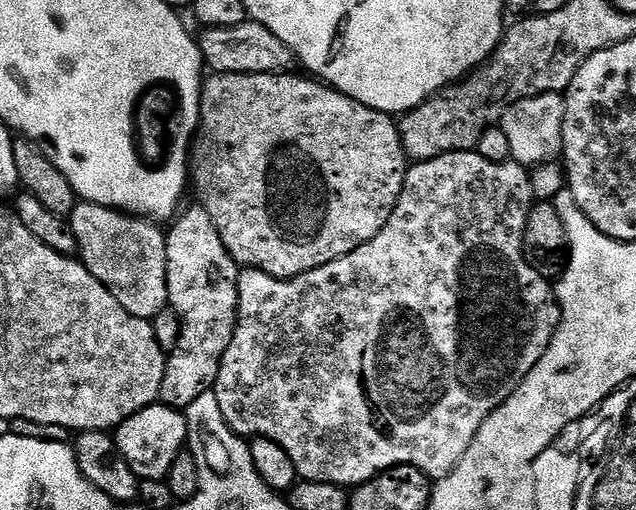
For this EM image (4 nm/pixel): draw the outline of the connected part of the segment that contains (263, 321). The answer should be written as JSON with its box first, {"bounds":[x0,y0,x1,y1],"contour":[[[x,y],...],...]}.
{"bounds":[216,150,562,486],"contour":[[[478,150],[449,152],[440,158],[419,160],[407,167],[406,184],[402,187],[398,205],[395,206],[394,213],[388,218],[384,230],[380,230],[380,234],[376,234],[376,238],[364,242],[364,246],[352,250],[352,254],[344,254],[332,262],[316,266],[314,270],[308,270],[299,276],[291,276],[289,279],[273,276],[265,272],[262,268],[246,268],[238,277],[238,325],[234,331],[232,342],[222,359],[218,383],[216,385],[220,410],[224,410],[224,418],[227,424],[229,424],[230,429],[243,438],[268,436],[277,441],[278,444],[288,450],[288,454],[294,460],[299,477],[304,480],[332,482],[333,484],[343,486],[357,486],[368,482],[373,476],[378,476],[381,472],[386,472],[388,469],[395,468],[401,464],[416,466],[420,470],[424,470],[426,475],[434,482],[444,479],[448,474],[452,474],[456,470],[460,458],[464,458],[464,454],[468,454],[468,446],[472,446],[472,438],[476,438],[480,426],[484,426],[486,419],[518,389],[520,382],[524,382],[524,378],[528,378],[532,366],[536,366],[536,362],[540,362],[544,350],[548,350],[548,346],[556,334],[559,322],[562,321],[562,306],[556,295],[555,285],[553,283],[549,284],[542,277],[544,275],[543,269],[528,255],[526,223],[530,217],[530,212],[534,209],[535,203],[534,181],[531,173],[523,165],[500,160],[490,160]]]}

